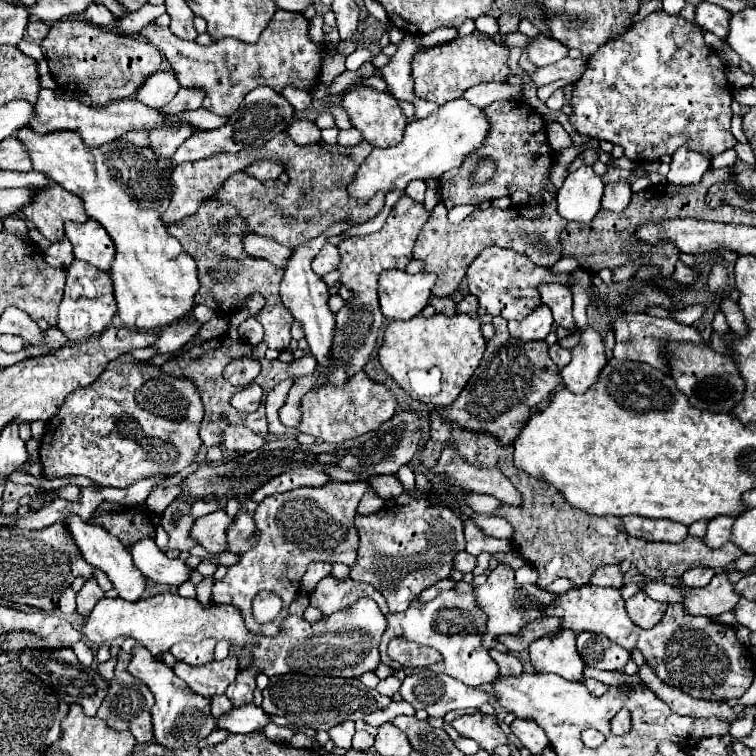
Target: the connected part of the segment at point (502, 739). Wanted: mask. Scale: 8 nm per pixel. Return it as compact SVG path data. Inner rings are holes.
M474 713L474 715L462 715L458 719L452 721L452 727L468 739L478 741L478 745L490 753L494 753L494 749L502 743L508 743L506 733L500 729L500 725L496 723L496 717L492 715L482 715L482 713Z

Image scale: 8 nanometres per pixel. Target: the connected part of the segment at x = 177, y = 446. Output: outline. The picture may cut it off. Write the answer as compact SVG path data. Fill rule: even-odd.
M120 355L104 373L88 387L70 393L60 407L60 413L46 423L46 433L40 443L42 477L84 475L102 487L128 487L156 473L174 475L188 467L200 451L200 421L204 415L200 393L190 379L162 373L160 367L148 361L136 361L132 355Z

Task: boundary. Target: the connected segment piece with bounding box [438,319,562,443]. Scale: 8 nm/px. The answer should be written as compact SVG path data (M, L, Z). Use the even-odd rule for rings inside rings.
M504 319L492 321L496 335L488 341L484 359L474 371L472 379L460 393L460 397L446 409L438 409L450 421L460 423L460 427L470 431L488 431L496 435L502 443L512 443L520 427L530 417L530 407L538 405L560 385L560 371L548 355L548 345L544 341L520 341L508 333Z

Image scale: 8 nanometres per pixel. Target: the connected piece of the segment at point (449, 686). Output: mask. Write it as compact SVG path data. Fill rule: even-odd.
M430 669L408 675L400 687L400 693L402 693L404 701L408 701L414 709L424 709L428 713L428 717L444 717L452 709L478 709L482 703L490 701L488 693L474 689L474 687L468 687L448 675L434 673Z

